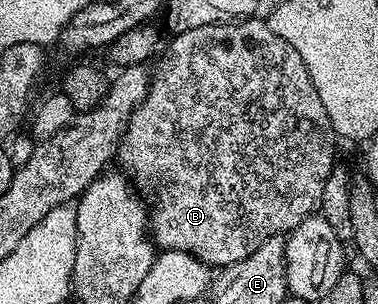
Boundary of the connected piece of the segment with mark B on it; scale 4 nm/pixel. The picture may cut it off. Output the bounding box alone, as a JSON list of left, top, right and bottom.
[116,18,336,269]

